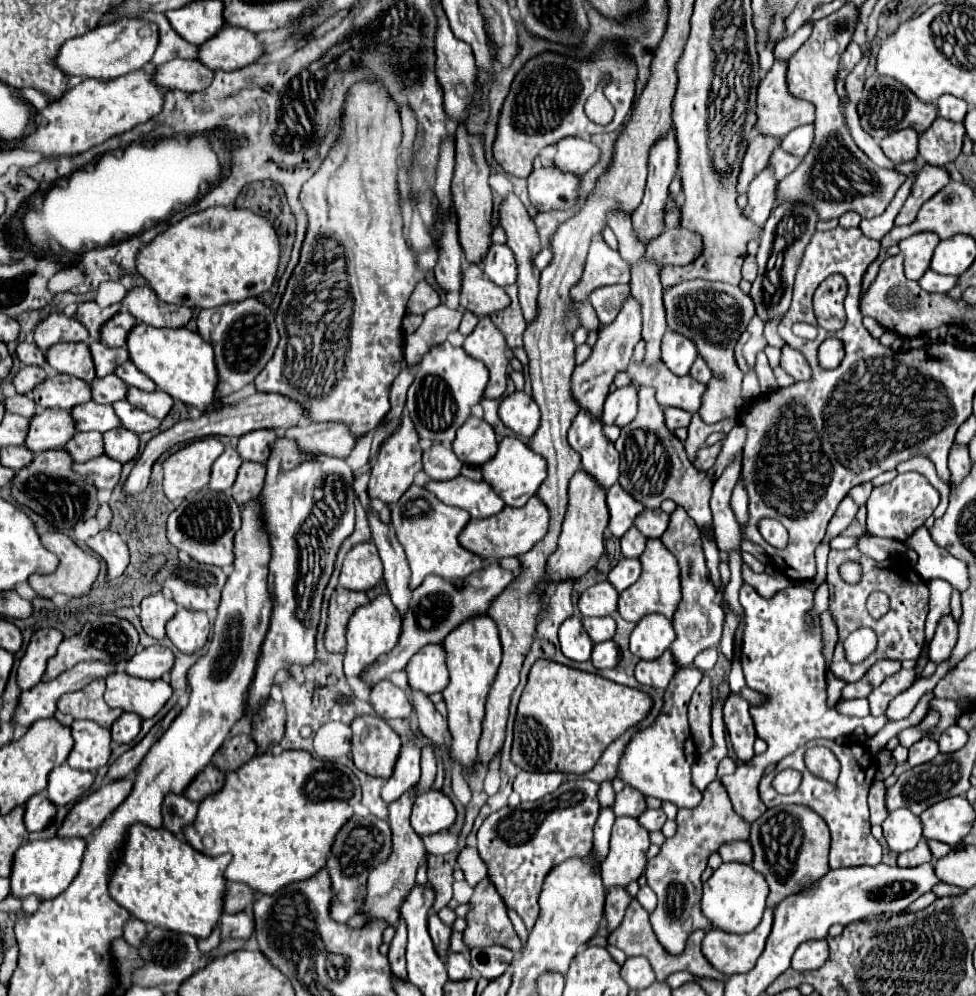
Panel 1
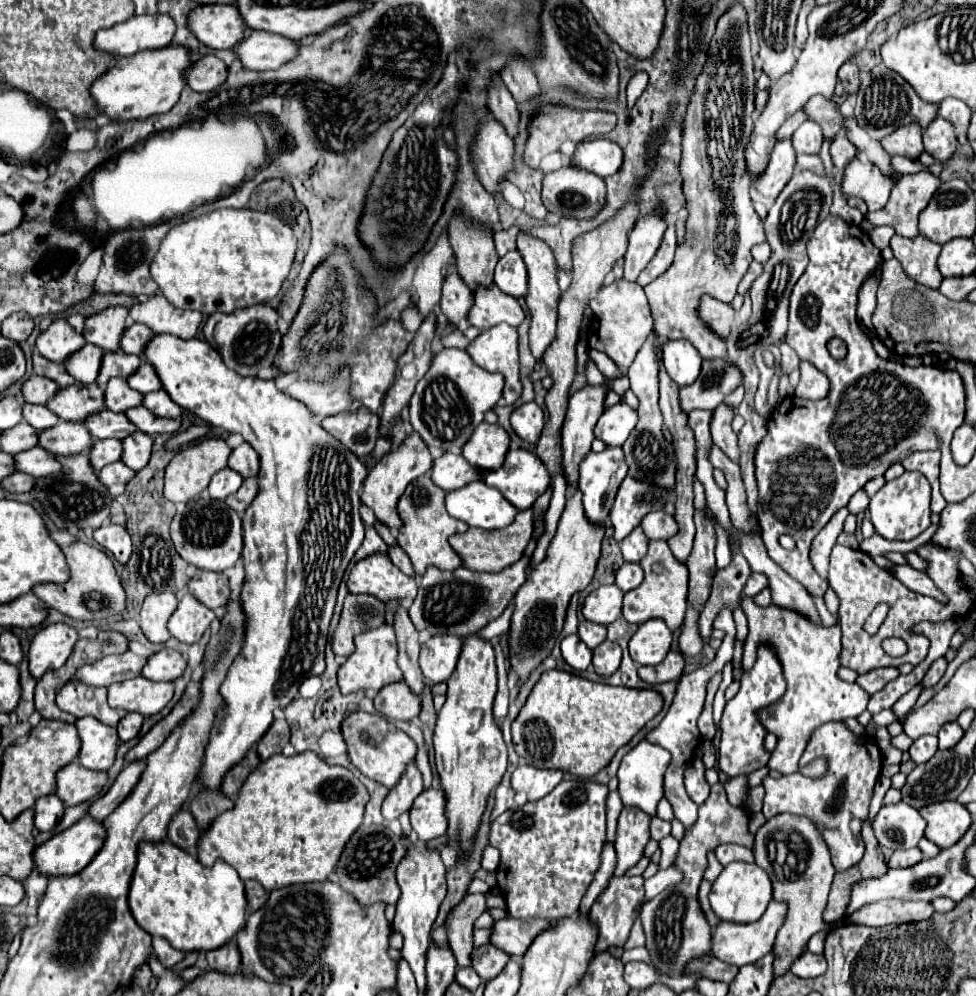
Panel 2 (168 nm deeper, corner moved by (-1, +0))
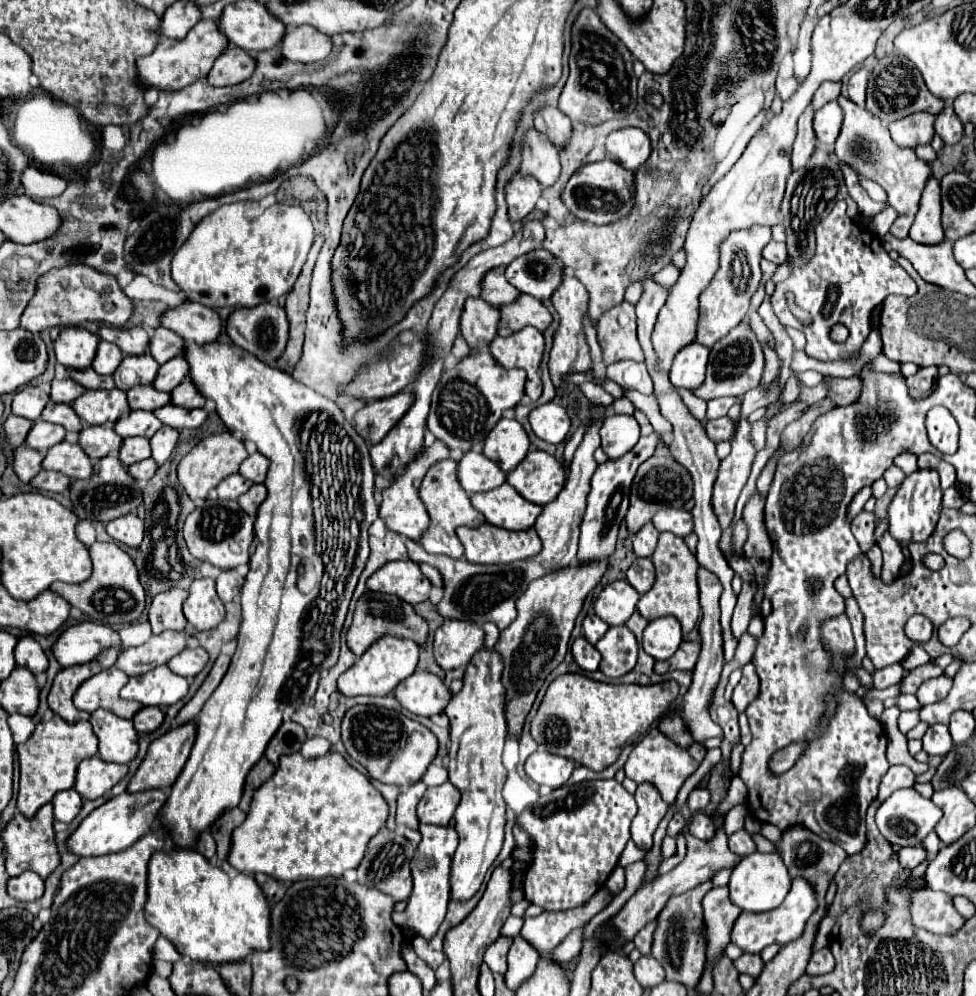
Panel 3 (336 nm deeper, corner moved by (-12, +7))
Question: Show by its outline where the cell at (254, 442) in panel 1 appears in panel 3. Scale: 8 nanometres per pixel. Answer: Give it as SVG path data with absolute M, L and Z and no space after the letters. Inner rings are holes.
M260 453L250 455L242 465L240 465L240 475L250 479L252 483L264 483L268 473L268 461Z

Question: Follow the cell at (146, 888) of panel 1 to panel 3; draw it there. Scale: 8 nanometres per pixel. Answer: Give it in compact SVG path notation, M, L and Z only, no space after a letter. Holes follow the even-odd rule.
M188 849L154 853L154 857L150 859L146 919L160 931L162 937L174 943L180 955L186 955L192 961L210 963L214 967L232 961L246 961L252 951L270 949L270 903L254 877L244 873L230 877L220 867L212 867L200 853Z

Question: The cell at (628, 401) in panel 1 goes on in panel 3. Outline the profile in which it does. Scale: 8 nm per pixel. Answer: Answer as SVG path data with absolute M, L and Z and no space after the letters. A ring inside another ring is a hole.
M608 415L600 429L602 449L608 459L618 459L628 453L640 439L640 427L630 415Z

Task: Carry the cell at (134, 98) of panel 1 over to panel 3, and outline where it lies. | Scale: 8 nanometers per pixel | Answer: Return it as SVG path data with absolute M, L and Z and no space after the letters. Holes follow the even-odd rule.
M202 19L198 25L194 25L194 29L184 37L184 39L166 39L162 37L158 47L154 49L154 53L140 57L138 59L138 73L140 73L140 81L146 87L154 87L154 89L162 89L162 91L178 91L186 85L192 85L196 81L196 77L192 75L190 69L202 69L202 75L206 75L216 57L228 47L228 37L220 31L218 21L214 19Z

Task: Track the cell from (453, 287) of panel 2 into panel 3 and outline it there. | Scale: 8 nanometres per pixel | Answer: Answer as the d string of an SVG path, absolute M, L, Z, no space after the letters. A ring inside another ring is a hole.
M470 299L466 301L462 321L460 321L460 333L466 339L466 343L474 349L478 341L484 341L486 345L492 343L492 339L498 333L500 323L500 311L492 305L486 305L482 299Z

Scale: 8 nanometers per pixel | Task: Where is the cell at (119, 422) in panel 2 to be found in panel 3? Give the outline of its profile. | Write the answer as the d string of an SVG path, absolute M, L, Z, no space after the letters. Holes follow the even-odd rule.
M132 411L130 417L124 417L114 425L114 431L120 437L146 437L150 439L158 429L162 427L162 421L156 419L154 413L142 413L142 411Z

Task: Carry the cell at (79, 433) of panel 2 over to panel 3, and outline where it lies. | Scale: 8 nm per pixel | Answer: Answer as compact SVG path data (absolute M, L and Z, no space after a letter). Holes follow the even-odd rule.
M96 425L96 427L84 427L78 435L78 443L88 453L92 461L98 461L106 457L112 451L120 451L122 437L110 427L110 425Z

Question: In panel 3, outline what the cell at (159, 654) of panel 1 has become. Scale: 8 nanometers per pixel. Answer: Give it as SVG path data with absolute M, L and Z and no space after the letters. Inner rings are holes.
M188 647L168 661L170 669L182 677L196 677L208 663L208 653L202 647Z

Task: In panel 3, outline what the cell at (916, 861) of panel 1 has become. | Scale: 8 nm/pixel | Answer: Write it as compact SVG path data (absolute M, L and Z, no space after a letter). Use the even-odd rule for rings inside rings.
M916 845L916 847L902 847L902 849L898 851L898 861L900 861L900 865L906 867L906 869L914 869L914 867L920 865L924 859L926 859L926 851L922 851L920 845Z

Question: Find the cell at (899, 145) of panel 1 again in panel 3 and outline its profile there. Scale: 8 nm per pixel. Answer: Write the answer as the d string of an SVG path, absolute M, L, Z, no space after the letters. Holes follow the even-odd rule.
M912 113L910 117L890 123L890 135L900 147L926 145L934 137L934 115Z

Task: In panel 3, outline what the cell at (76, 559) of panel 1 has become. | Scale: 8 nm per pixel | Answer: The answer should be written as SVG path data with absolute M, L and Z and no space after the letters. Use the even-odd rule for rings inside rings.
M94 543L90 547L90 557L94 563L92 577L84 583L54 583L50 591L62 595L72 607L82 609L88 617L106 625L128 625L138 621L144 611L144 587L138 581L138 569L132 557L120 549L116 543Z

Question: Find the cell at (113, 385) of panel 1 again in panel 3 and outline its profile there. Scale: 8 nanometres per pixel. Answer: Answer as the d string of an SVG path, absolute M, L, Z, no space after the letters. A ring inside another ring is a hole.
M136 385L134 389L128 391L128 403L130 409L144 409L144 411L154 411L170 403L170 393L156 391L152 385Z

